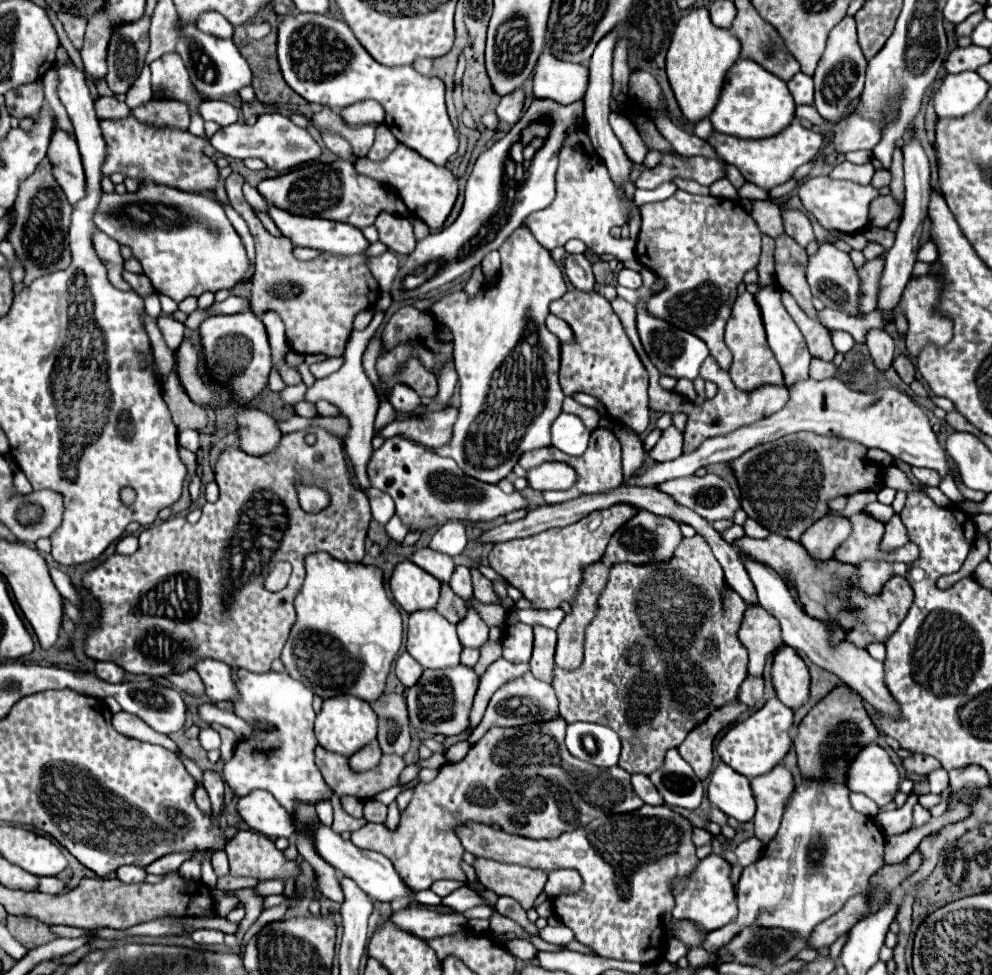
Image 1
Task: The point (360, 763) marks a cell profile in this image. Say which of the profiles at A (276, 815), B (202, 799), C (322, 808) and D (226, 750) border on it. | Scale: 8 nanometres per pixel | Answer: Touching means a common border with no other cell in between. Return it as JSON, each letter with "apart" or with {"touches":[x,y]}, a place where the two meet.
{"A":"apart","B":"apart","C":"apart","D":"apart"}

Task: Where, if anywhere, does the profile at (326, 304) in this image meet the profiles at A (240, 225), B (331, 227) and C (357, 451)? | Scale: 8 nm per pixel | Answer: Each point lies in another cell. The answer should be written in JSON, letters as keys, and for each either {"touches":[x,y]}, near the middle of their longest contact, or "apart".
{"A":{"touches":[247,228]},"B":{"touches":[341,255]},"C":{"touches":[346,342]}}

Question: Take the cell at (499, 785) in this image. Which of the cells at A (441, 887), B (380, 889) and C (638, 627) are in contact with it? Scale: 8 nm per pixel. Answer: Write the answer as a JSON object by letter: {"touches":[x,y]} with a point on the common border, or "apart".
{"A":{"touches":[446,879]},"B":{"touches":[389,860]},"C":{"touches":[624,770]}}

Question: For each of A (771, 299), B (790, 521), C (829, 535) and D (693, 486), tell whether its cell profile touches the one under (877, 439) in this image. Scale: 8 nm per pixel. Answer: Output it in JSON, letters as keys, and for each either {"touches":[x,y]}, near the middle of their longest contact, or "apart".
{"A":{"touches":[798,381]},"B":{"touches":[801,431]},"C":"apart","D":{"touches":[674,478]}}

